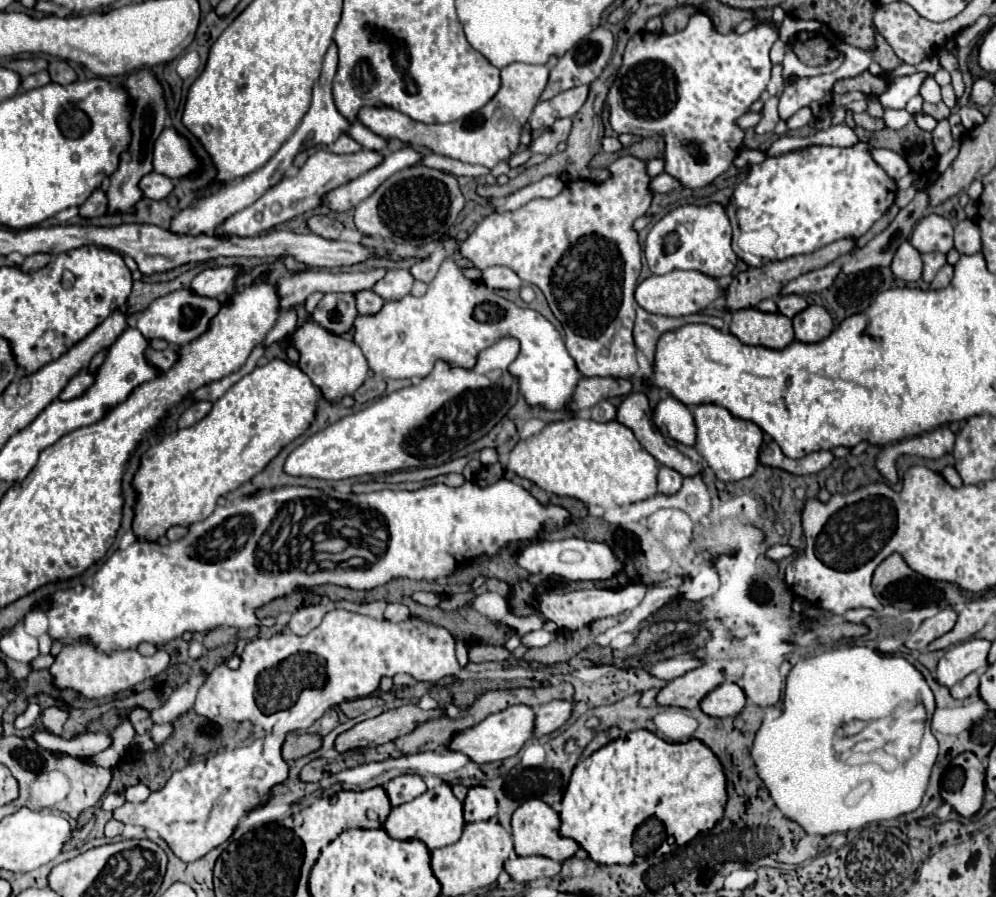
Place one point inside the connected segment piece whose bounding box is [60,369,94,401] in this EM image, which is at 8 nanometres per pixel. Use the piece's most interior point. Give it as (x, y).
(79, 384)

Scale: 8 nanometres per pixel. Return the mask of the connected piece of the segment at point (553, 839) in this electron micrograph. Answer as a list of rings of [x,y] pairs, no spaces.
[[[530,799],[528,803],[522,803],[514,815],[512,815],[512,837],[514,837],[514,849],[518,855],[542,855],[554,861],[566,861],[578,851],[578,843],[572,839],[564,839],[560,835],[560,817],[558,813],[548,807],[540,799]]]

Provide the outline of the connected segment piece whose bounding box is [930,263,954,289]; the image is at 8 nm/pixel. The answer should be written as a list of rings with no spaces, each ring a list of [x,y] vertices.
[[[946,263],[946,265],[936,273],[936,277],[934,277],[934,281],[930,283],[930,287],[932,287],[932,289],[942,289],[942,287],[946,287],[946,285],[950,283],[950,279],[952,279],[952,273],[954,273],[952,265]]]

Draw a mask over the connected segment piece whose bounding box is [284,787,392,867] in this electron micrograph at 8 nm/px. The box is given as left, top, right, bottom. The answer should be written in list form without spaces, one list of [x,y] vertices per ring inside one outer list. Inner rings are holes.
[[[374,787],[374,789],[366,789],[366,791],[340,791],[330,799],[320,799],[320,801],[312,803],[310,807],[302,809],[300,813],[286,817],[284,827],[288,827],[288,831],[292,831],[292,835],[296,835],[296,839],[300,843],[304,843],[304,867],[314,867],[322,847],[332,843],[342,831],[346,831],[350,827],[380,829],[390,813],[390,809],[392,807],[390,807],[388,795],[384,793],[382,787]],[[368,811],[374,811],[378,817],[370,819]]]

